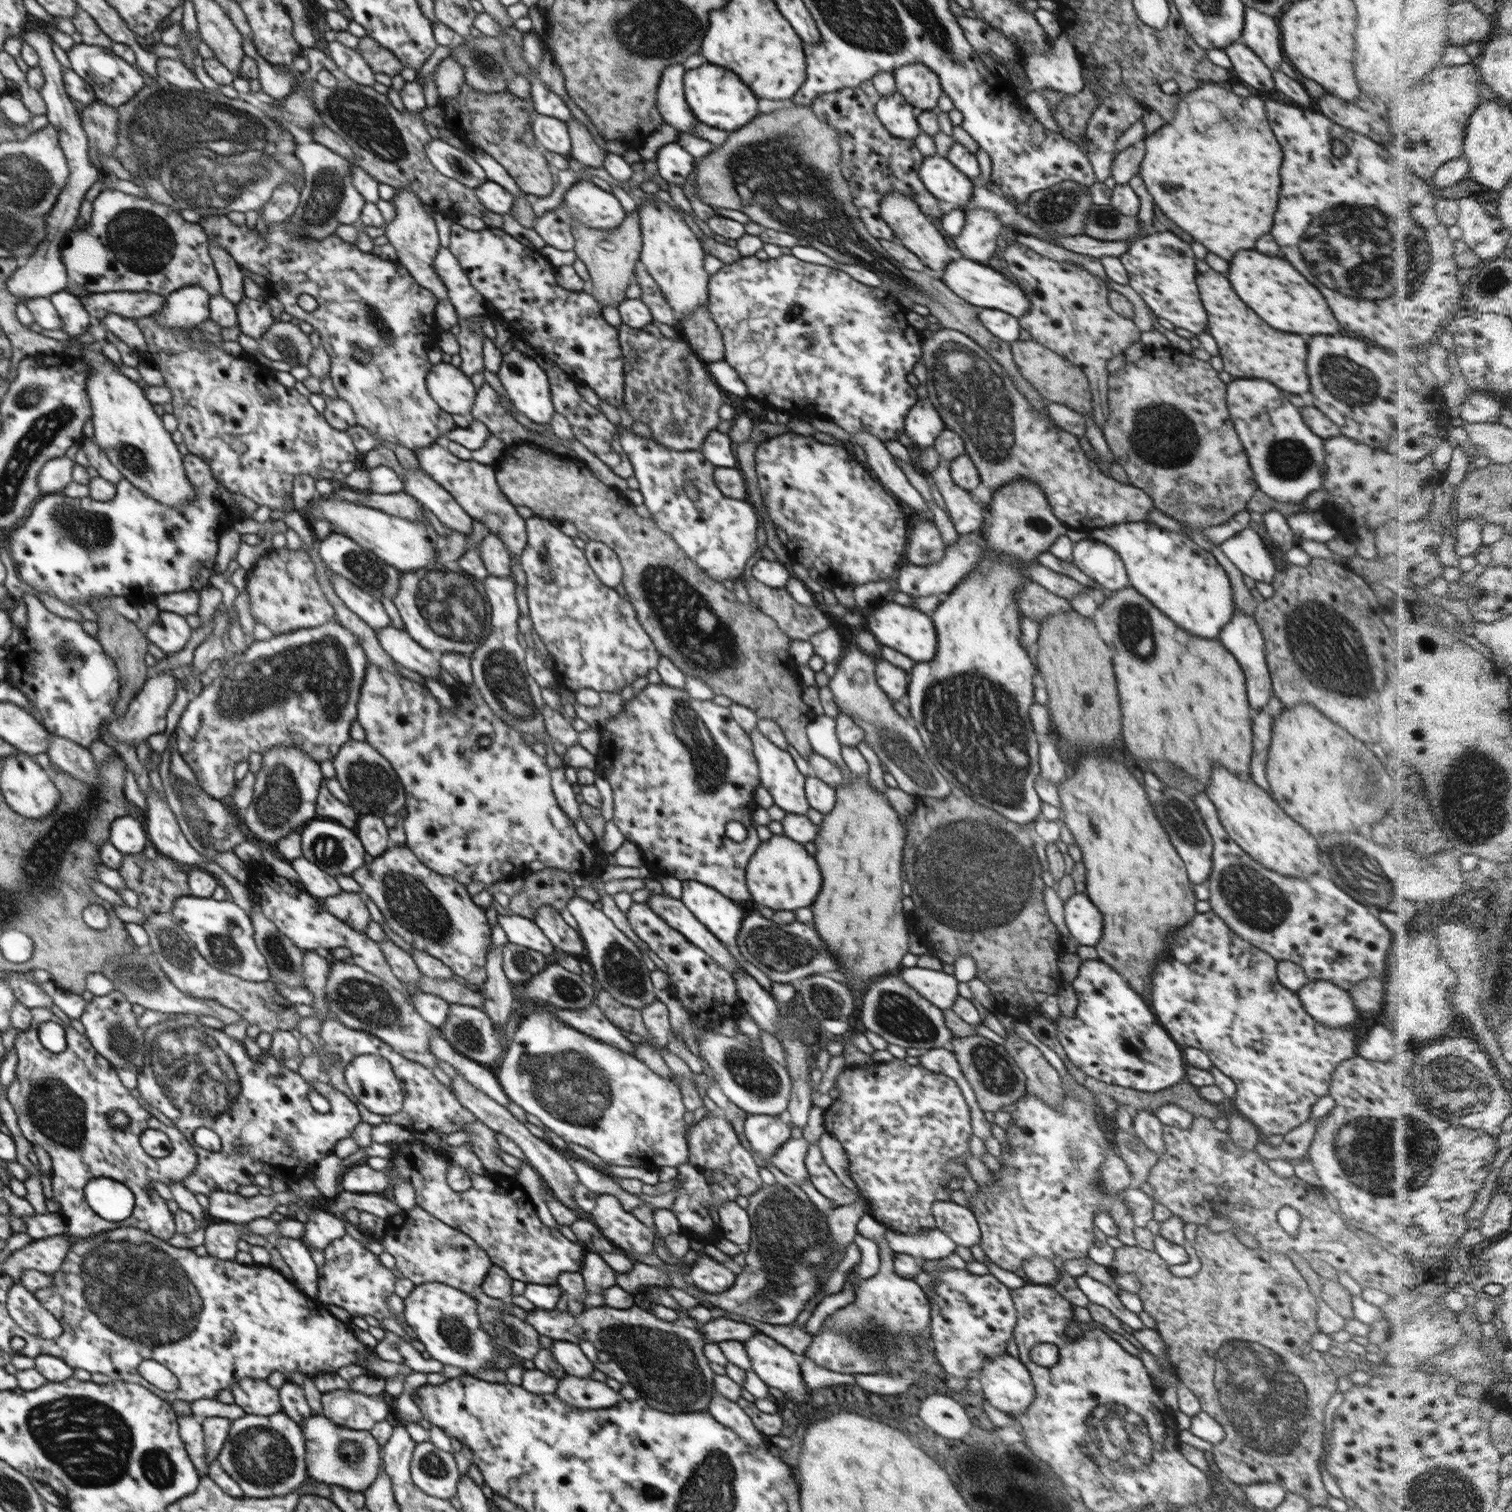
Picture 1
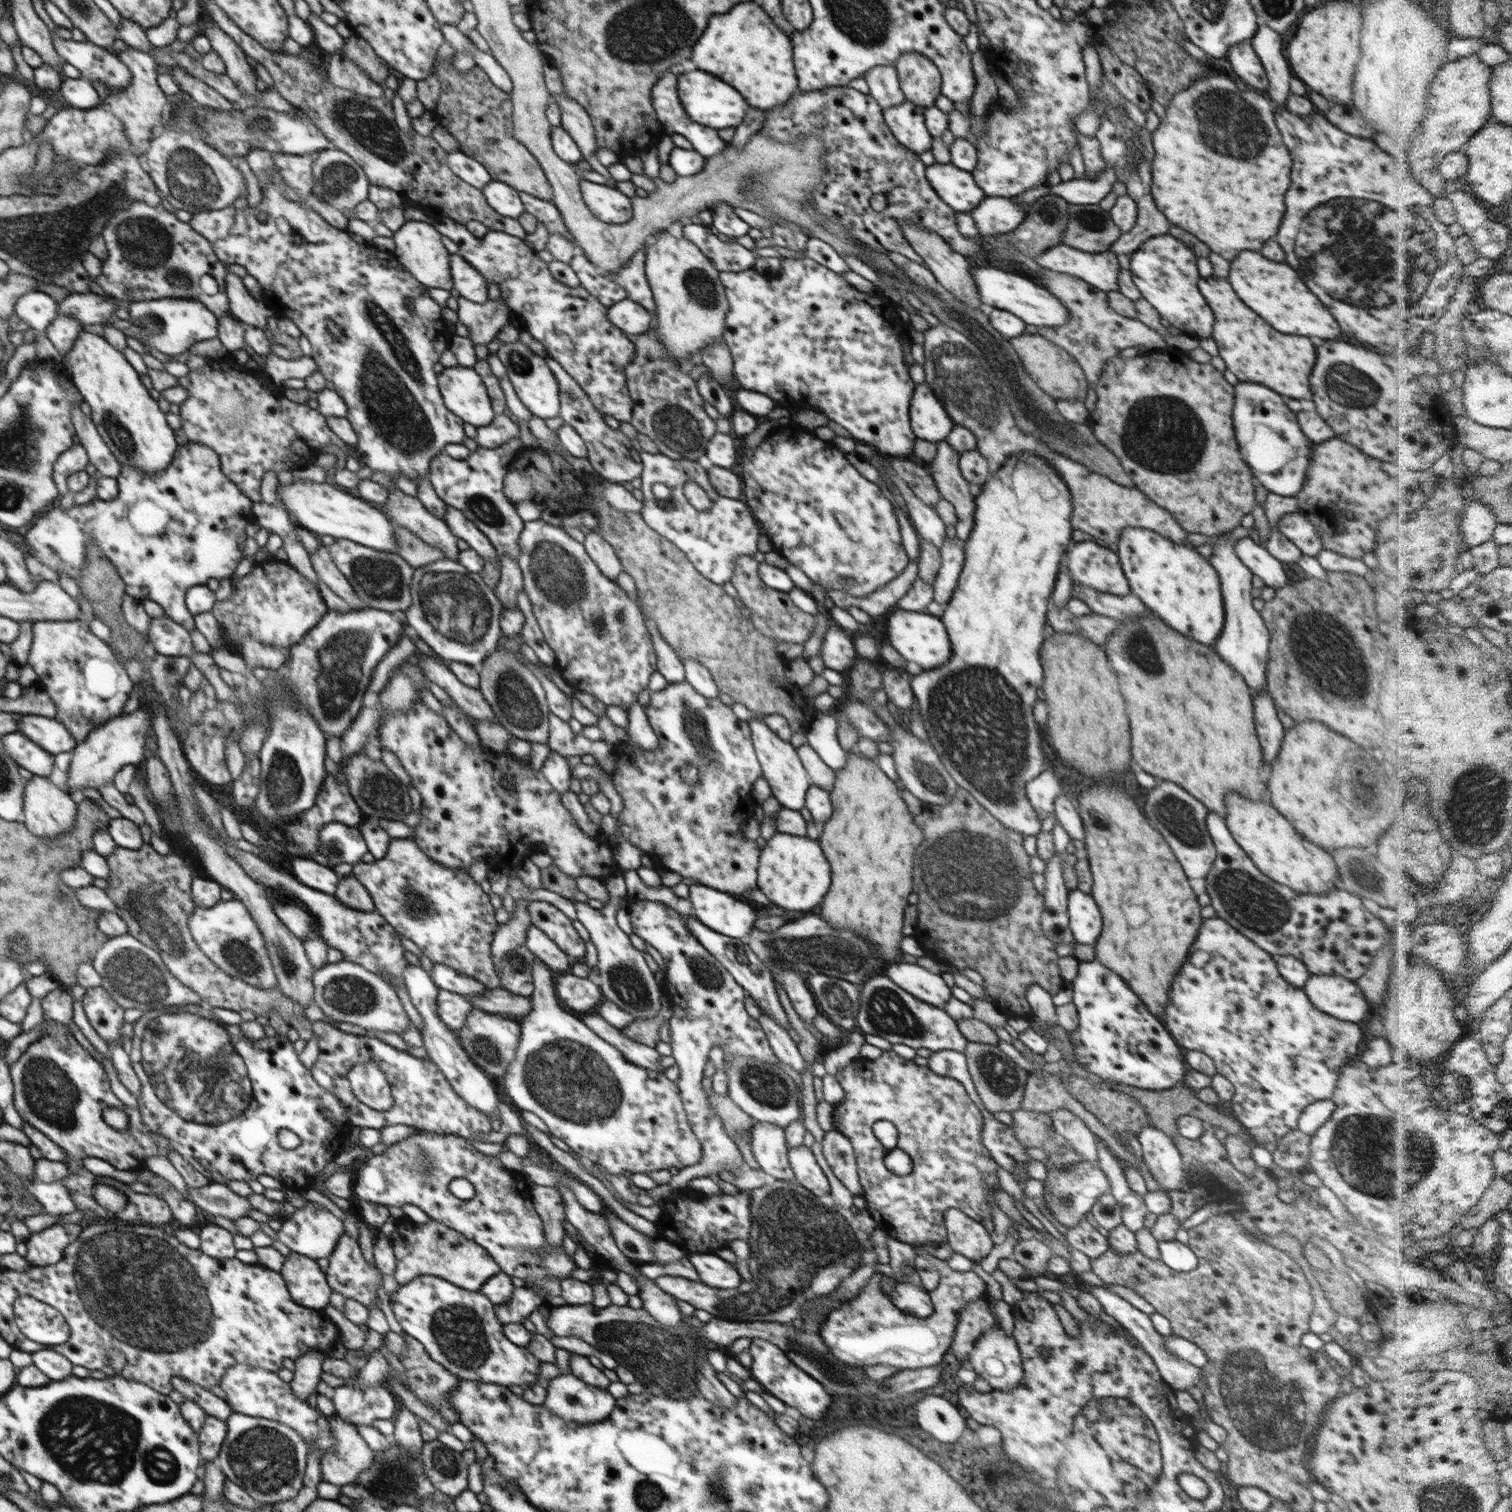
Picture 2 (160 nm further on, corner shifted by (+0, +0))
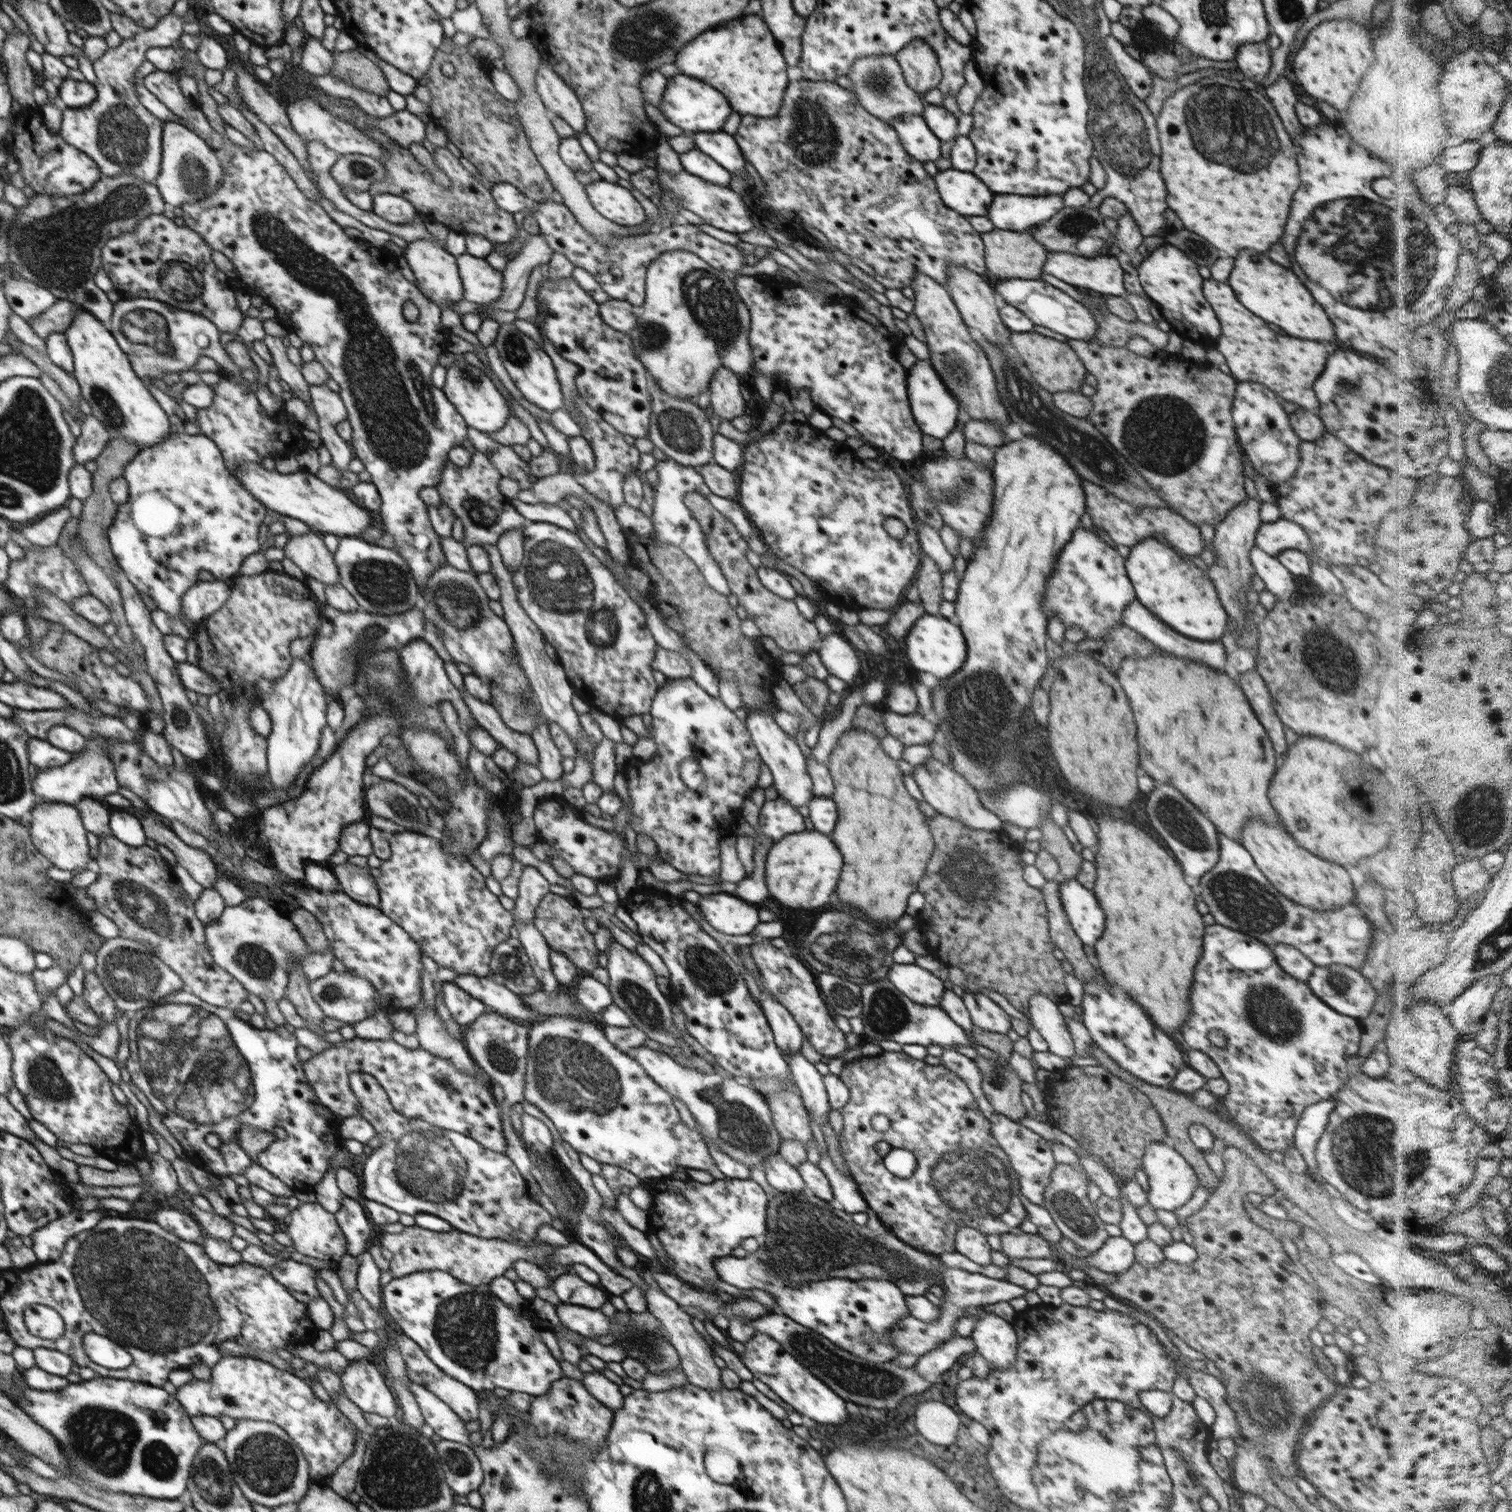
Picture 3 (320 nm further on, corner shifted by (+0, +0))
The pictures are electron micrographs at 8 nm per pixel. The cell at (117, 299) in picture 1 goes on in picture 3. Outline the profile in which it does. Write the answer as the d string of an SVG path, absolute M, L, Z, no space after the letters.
M62 299L58 301L58 304L54 304L52 308L34 317L28 323L36 335L46 340L50 333L64 333L70 326L75 312L80 309L84 308L68 299Z

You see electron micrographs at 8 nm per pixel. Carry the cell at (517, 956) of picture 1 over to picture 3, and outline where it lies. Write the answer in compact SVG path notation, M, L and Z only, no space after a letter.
M510 937L494 948L490 977L517 995L528 995L542 990L529 956L517 937Z

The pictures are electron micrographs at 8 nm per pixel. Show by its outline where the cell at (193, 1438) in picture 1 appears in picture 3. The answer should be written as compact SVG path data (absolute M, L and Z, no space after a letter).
M252 1356L222 1357L212 1368L208 1380L192 1379L177 1389L175 1397L186 1409L189 1416L235 1417L238 1420L257 1420L270 1422L284 1429L299 1446L309 1464L309 1475L315 1484L326 1485L336 1469L355 1451L355 1440L359 1428L342 1414L332 1402L318 1399L311 1389L311 1384L290 1371L283 1371L271 1363Z

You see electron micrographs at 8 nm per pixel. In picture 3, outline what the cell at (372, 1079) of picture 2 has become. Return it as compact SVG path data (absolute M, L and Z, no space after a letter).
M352 1072L349 1084L358 1099L359 1114L374 1127L377 1138L380 1138L382 1143L364 1162L362 1194L367 1200L385 1204L410 1216L420 1212L434 1214L449 1222L458 1231L487 1239L529 1241L536 1238L537 1230L542 1224L551 1224L550 1213L528 1196L526 1181L505 1153L483 1148L479 1142L465 1134L402 1116L389 1102L386 1090L370 1074Z

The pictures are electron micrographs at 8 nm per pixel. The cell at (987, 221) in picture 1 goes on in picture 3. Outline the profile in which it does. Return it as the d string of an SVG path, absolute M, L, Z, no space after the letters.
M995 195L987 217L996 229L1022 232L1031 226L1039 226L1064 207L1062 195L1019 196Z

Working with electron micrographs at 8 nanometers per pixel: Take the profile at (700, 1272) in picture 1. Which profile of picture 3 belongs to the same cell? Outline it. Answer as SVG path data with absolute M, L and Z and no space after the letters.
M760 1247L758 1252L746 1257L736 1258L728 1255L724 1258L717 1258L714 1261L714 1266L722 1281L732 1284L736 1288L742 1288L742 1290L760 1288L776 1301L784 1315L789 1316L794 1322L821 1334L838 1348L851 1352L856 1357L868 1360L868 1362L881 1363L891 1361L899 1355L887 1335L887 1330L895 1328L903 1318L910 1315L910 1311L905 1304L904 1293L896 1284L877 1278L857 1281L847 1278L827 1278L801 1282L794 1287L782 1277L777 1277L769 1269L767 1260L769 1260L768 1249Z

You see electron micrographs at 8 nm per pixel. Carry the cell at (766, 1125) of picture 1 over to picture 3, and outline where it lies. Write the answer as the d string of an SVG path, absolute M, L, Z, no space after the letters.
M779 1152L766 1157L762 1165L767 1181L777 1192L806 1191L805 1182L802 1180L797 1167L787 1164Z

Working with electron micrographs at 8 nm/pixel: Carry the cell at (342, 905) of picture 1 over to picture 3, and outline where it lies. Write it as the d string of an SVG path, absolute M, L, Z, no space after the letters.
M346 860L336 865L333 873L342 893L347 894L356 902L378 907L381 900L372 871L369 867L354 865Z

